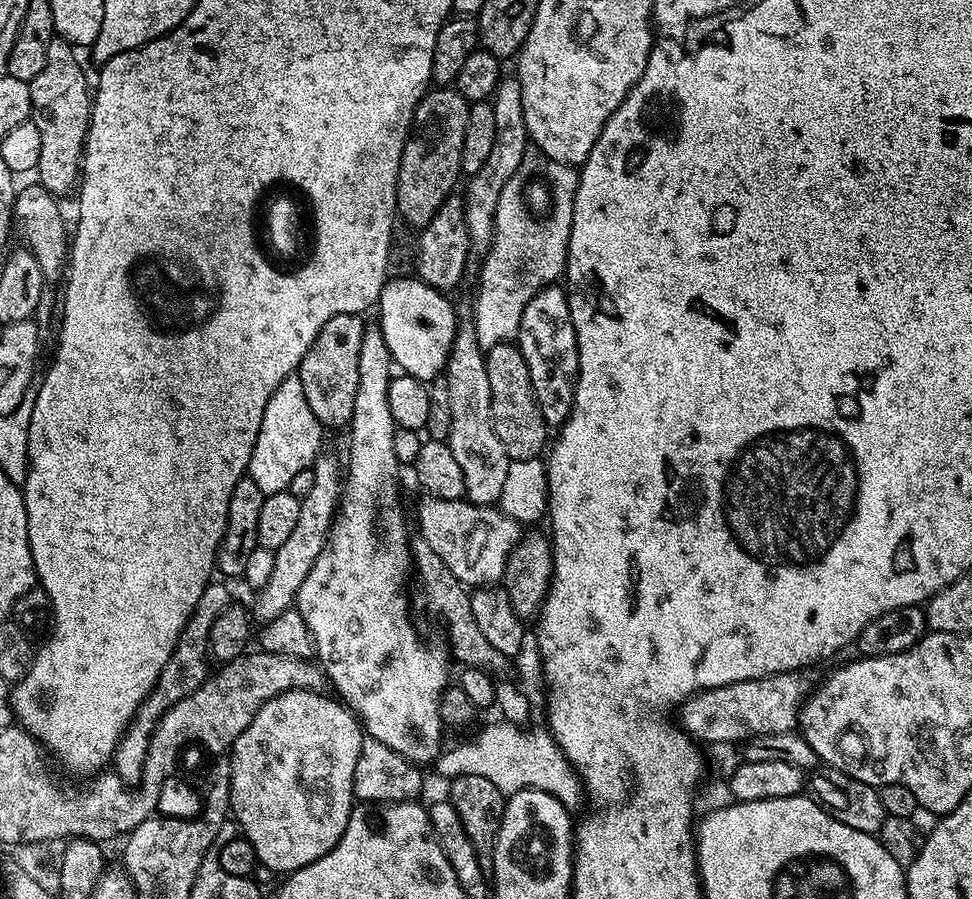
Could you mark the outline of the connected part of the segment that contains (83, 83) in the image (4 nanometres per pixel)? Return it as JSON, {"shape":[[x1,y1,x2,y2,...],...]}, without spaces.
{"shape":[[53,38,46,54,46,66,28,84,32,99,30,118,38,126,38,134,42,134,42,158,36,167,38,183,57,198,63,198,71,188,73,191,81,175,84,145,92,122,90,84,88,88,84,68,74,53,73,46,63,38]]}

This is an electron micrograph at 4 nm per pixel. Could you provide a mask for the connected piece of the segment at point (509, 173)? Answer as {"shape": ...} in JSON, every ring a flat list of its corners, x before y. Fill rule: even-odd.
{"shape":[[515,78,501,79,496,86,492,106,492,149,486,166,478,170,468,181,468,192,463,193,464,213,466,214,466,226,468,237,473,249,480,254,487,253,492,247,492,237,496,235,496,211,498,210,498,198,500,192,514,178,514,174,525,163,524,151,530,148,526,122,522,114,522,98,520,97,520,81]]}

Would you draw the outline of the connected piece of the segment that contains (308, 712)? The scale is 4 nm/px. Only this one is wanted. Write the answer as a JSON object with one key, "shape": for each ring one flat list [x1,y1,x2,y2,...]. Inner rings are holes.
{"shape":[[296,688,292,692,283,692,281,696,276,696,258,714,254,714,252,724,246,726,242,734,238,734,234,747,230,752,232,763,231,784,229,786,229,798,231,800,231,815,240,823,243,839,249,840,256,851,256,859,261,865,268,868,277,868,283,874,291,874,312,864,318,858,322,858,325,852,330,851,333,844,336,844,342,838,346,830,346,822,350,811,350,789,354,782,354,766,356,765,356,754,366,739,365,733,358,730,358,721,355,715,350,714,347,707,342,706,339,699,331,695,323,696,325,693,320,690,309,690,306,688]]}

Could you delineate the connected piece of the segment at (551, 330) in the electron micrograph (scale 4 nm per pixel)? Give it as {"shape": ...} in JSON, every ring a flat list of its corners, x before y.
{"shape":[[549,286,534,294,522,312,520,326,518,347,522,358,526,358,526,370,530,370,530,386,538,410,545,424,563,426,572,412,576,379,580,376,580,359,567,291,560,286]]}

